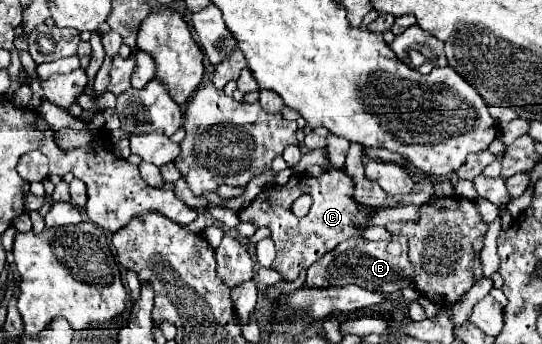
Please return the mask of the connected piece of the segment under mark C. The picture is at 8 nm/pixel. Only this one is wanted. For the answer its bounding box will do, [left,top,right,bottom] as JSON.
[239,169,371,281]

